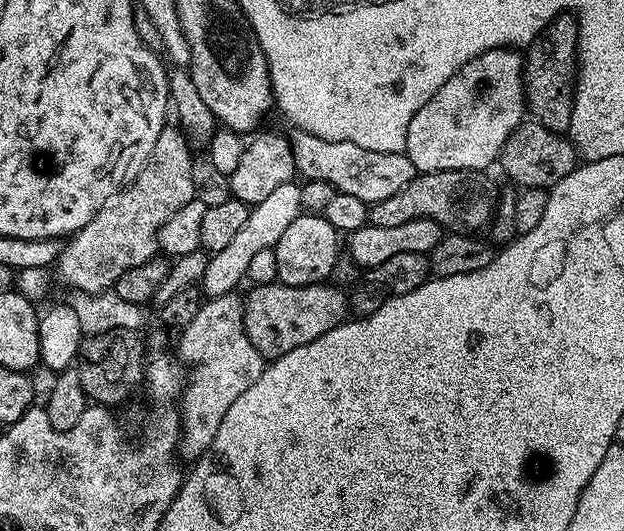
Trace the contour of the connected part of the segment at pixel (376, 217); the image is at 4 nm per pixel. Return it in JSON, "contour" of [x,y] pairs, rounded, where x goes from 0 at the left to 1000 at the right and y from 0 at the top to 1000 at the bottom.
{"contour":[[[729,318],[728,322],[702,322],[700,326],[668,324],[667,335],[644,360],[633,367],[625,367],[625,375],[612,375],[604,386],[595,388],[593,416],[595,422],[606,427],[638,427],[643,420],[651,420],[657,412],[696,412],[707,431],[713,435],[769,435],[769,431],[784,422],[792,399],[792,356],[774,341],[768,324],[753,318]]]}

